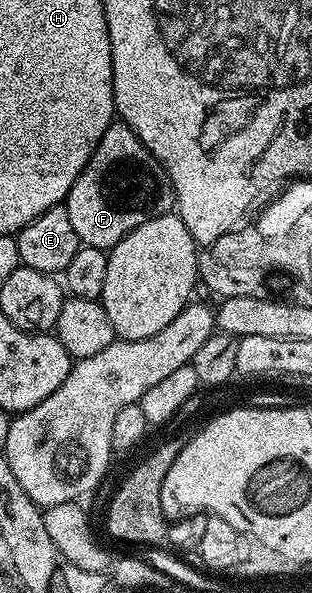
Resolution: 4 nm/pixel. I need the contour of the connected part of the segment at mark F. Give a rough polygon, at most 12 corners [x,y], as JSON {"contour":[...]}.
{"contour":[[130,126],[105,128],[65,205],[80,243],[110,251],[175,210]]}

